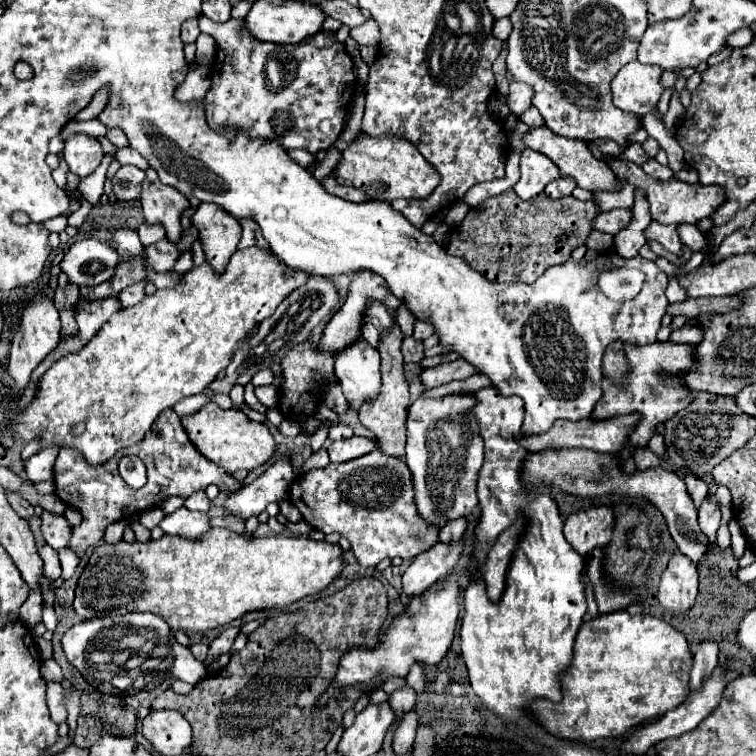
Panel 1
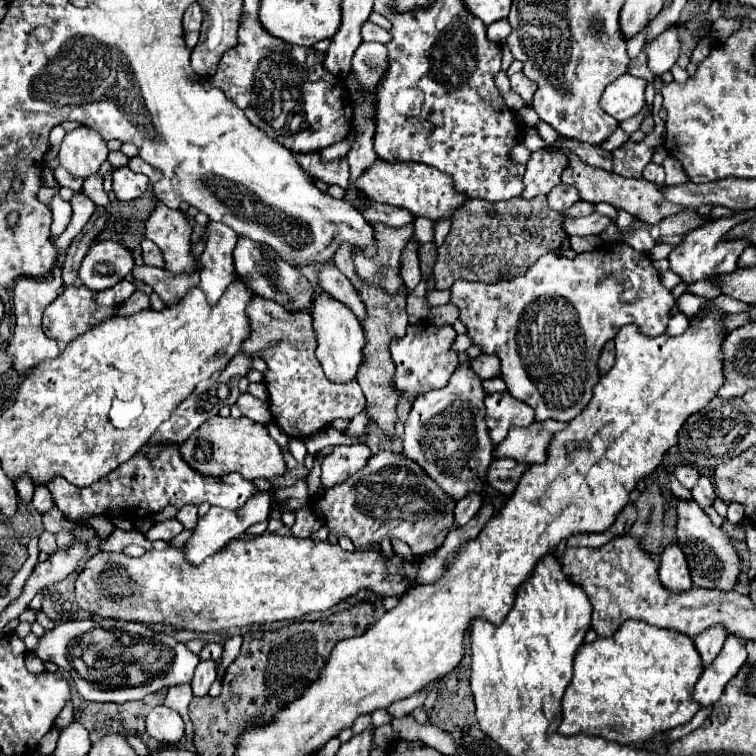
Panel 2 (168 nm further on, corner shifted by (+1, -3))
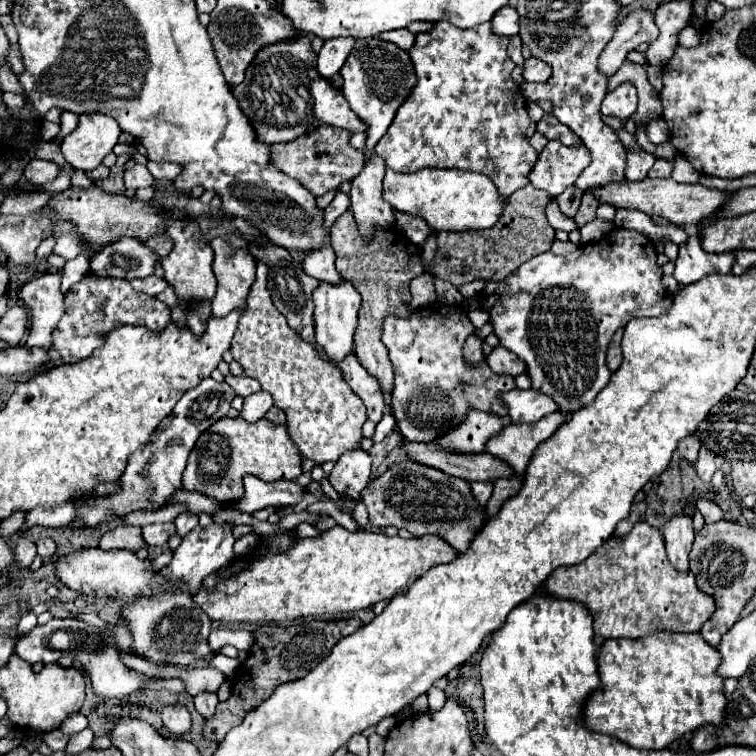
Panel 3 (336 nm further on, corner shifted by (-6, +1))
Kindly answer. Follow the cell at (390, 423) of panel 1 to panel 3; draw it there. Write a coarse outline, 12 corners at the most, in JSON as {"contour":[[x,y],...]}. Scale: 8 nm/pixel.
{"contour":[[351,210],[329,234],[337,272],[363,298],[355,356],[391,392],[383,318],[411,314],[425,272],[401,230],[359,236]]}

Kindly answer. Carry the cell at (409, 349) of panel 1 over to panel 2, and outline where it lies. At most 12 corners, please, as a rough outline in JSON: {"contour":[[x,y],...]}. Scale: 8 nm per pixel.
{"contour":[[430,322],[392,340],[394,386],[418,396],[456,370],[456,332]]}

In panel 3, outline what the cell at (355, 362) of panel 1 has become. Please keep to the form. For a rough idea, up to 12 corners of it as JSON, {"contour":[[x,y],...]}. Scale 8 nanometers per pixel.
{"contour":[[347,280],[315,288],[315,336],[331,360],[355,350],[361,296]]}

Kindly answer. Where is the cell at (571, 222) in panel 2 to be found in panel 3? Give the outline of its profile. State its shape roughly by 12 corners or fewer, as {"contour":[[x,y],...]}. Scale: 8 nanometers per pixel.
{"contour":[[555,198],[545,208],[547,222],[555,230],[571,232],[577,228],[571,218],[561,214]]}

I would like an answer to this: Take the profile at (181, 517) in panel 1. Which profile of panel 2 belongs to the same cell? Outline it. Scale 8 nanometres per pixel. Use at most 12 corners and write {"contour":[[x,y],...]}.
{"contour":[[170,518],[154,524],[148,540],[172,542],[184,530],[184,526]]}

